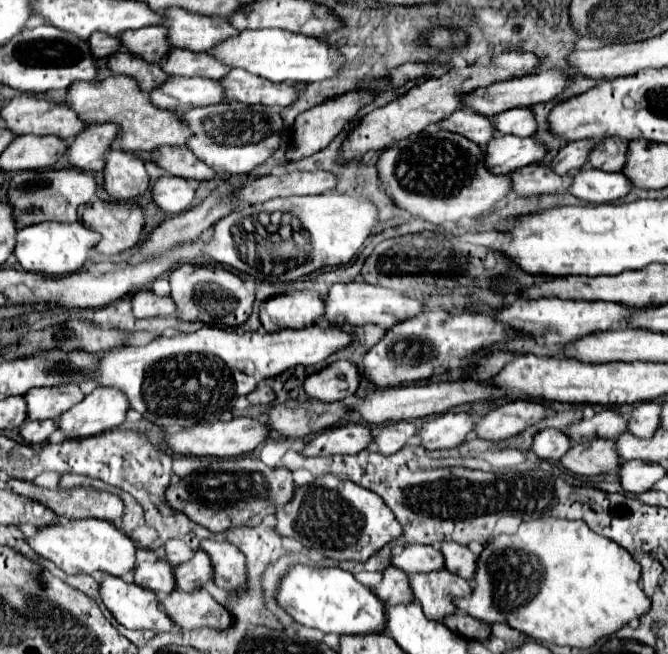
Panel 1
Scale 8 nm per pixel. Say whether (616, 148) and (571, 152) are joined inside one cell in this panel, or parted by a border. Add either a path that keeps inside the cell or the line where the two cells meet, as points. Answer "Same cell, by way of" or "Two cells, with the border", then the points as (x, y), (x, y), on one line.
Two cells, with the border (587, 166), (588, 155), (592, 152), (592, 149), (595, 148), (595, 146), (599, 143), (599, 140)

